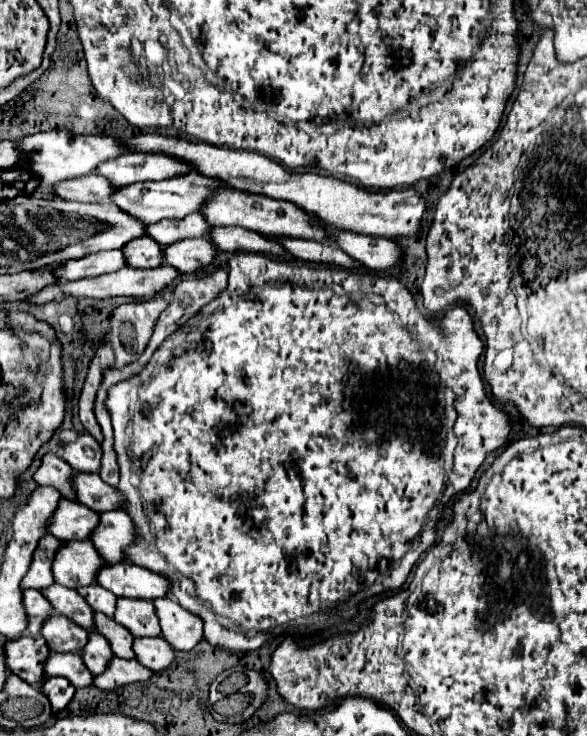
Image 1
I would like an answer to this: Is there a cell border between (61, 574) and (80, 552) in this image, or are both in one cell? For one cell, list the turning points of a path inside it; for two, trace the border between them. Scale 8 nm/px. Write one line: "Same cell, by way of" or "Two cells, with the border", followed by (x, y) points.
Same cell, by way of (69, 559)

